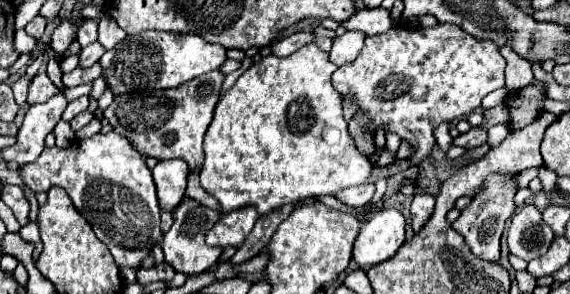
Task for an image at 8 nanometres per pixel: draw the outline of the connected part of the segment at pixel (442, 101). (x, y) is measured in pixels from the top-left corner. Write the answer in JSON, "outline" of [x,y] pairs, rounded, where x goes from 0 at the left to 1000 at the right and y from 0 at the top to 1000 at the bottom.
{"outline":[[[768,78],[756,99],[695,85],[668,119],[644,126],[630,194],[584,248],[584,296],[598,323],[619,316],[626,330],[626,350],[644,371],[644,391],[654,412],[654,446],[668,425],[675,446],[689,446],[718,480],[728,500],[728,527],[718,548],[721,561],[735,561],[763,493],[760,439],[777,412],[795,412],[840,371],[854,316],[886,296],[882,241],[886,201],[868,146],[840,146],[800,85]]]}

